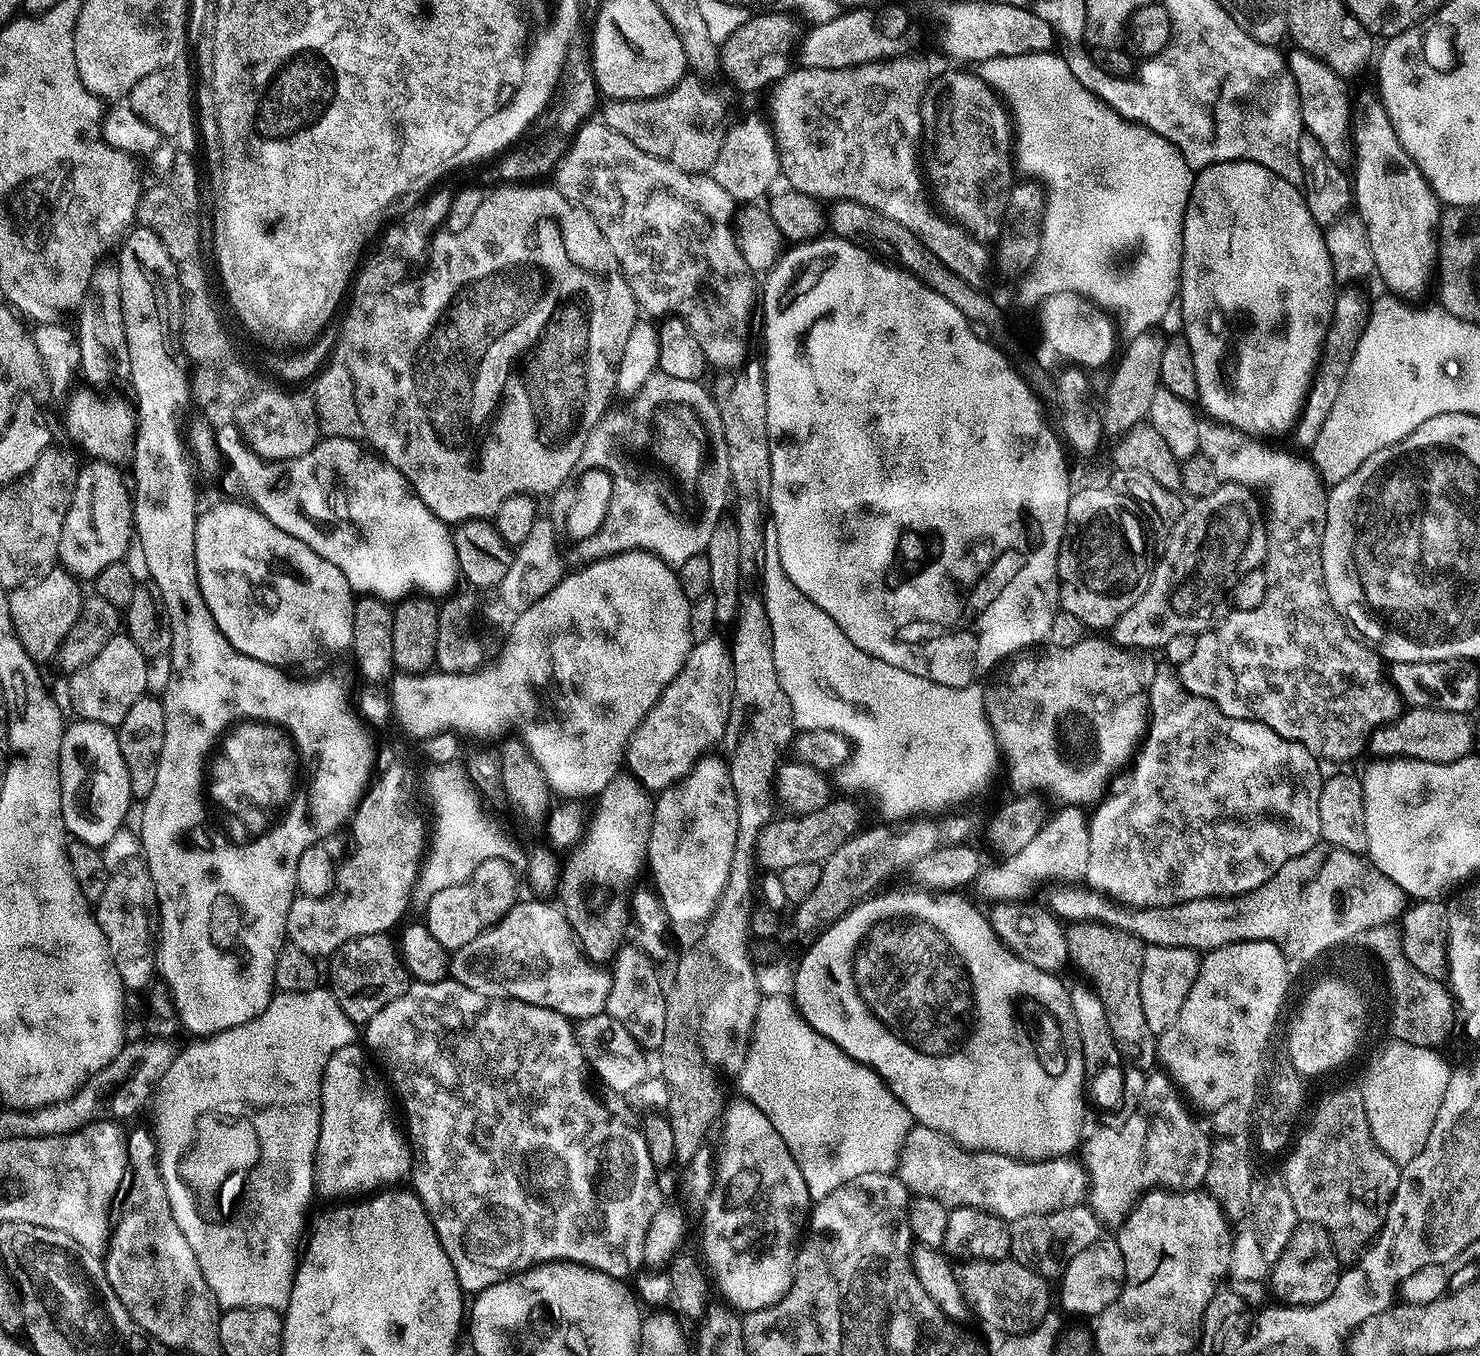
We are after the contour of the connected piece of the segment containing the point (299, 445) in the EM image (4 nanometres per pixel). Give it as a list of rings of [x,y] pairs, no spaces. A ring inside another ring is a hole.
[[[279,387],[264,388],[260,393],[249,395],[247,399],[241,401],[234,408],[234,423],[240,431],[240,439],[256,453],[262,460],[296,460],[302,454],[306,454],[321,439],[320,427],[318,426],[318,414],[316,413],[316,404],[312,401],[311,395],[304,394],[299,396],[300,392],[293,390],[290,395],[281,395]]]

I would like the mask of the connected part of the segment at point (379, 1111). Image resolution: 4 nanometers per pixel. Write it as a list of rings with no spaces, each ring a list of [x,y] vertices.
[[[349,1046],[338,1050],[326,1062],[326,1070],[322,1074],[320,1133],[317,1146],[320,1164],[316,1164],[316,1168],[320,1168],[320,1172],[316,1172],[316,1176],[320,1176],[320,1189],[316,1194],[321,1201],[324,1199],[348,1202],[355,1192],[375,1193],[381,1186],[395,1185],[392,1183],[397,1176],[402,1175],[403,1172],[405,1175],[406,1170],[411,1169],[412,1166],[412,1153],[406,1150],[405,1137],[396,1136],[396,1120],[388,1113],[388,1105],[391,1104],[393,1097],[380,1096],[376,1087],[380,1084],[381,1073],[371,1072],[367,1068],[368,1062],[364,1059],[365,1049],[356,1047]]]

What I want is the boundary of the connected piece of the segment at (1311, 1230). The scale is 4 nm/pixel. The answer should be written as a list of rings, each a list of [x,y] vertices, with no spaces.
[[[1303,1222],[1297,1224],[1279,1251],[1280,1257],[1270,1268],[1270,1292],[1280,1299],[1277,1301],[1288,1306],[1317,1304],[1332,1293],[1342,1265],[1336,1258],[1330,1238],[1318,1226]]]

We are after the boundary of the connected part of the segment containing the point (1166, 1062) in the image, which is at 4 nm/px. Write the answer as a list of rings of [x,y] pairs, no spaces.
[[[1238,941],[1203,953],[1198,978],[1194,978],[1190,994],[1186,994],[1186,1000],[1182,1002],[1174,1022],[1158,1036],[1159,1067],[1165,1068],[1161,1069],[1172,1084],[1185,1097],[1188,1095],[1198,1107],[1213,1110],[1222,1106],[1229,1101],[1235,1087],[1244,1082],[1243,1074],[1261,1049],[1273,1013],[1276,1012],[1276,1004],[1289,995],[1288,968],[1289,961],[1278,946],[1270,941]]]

